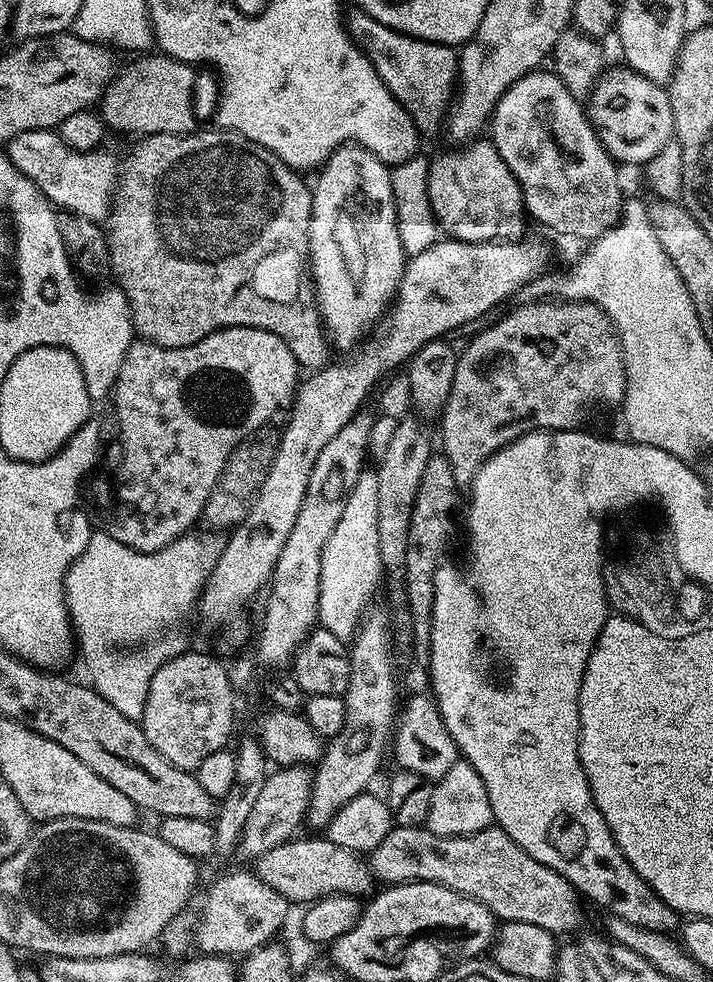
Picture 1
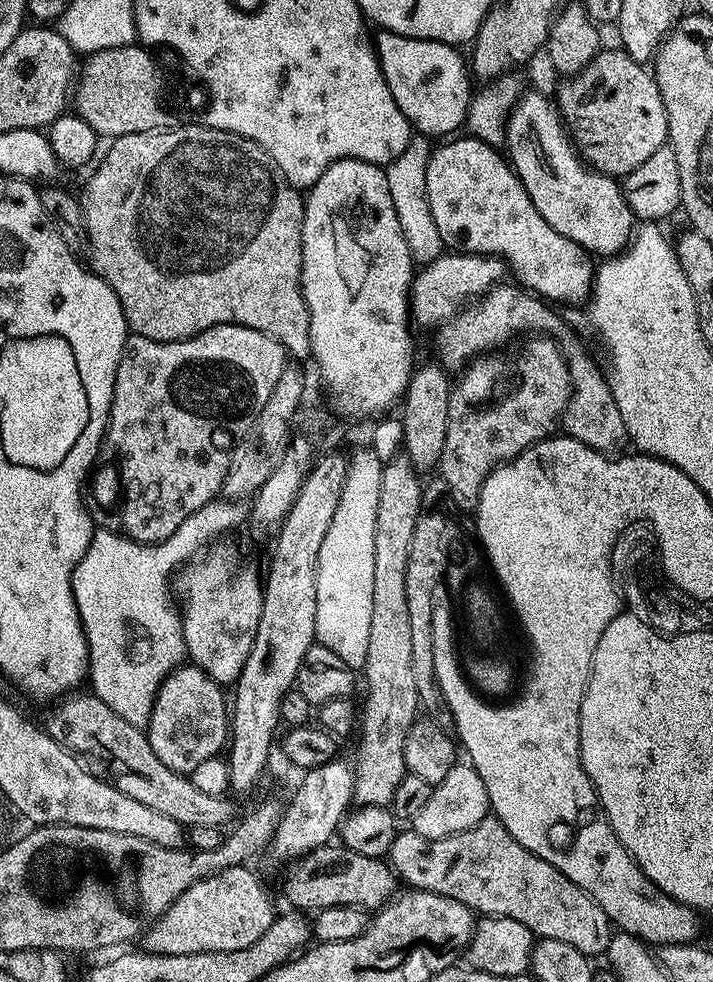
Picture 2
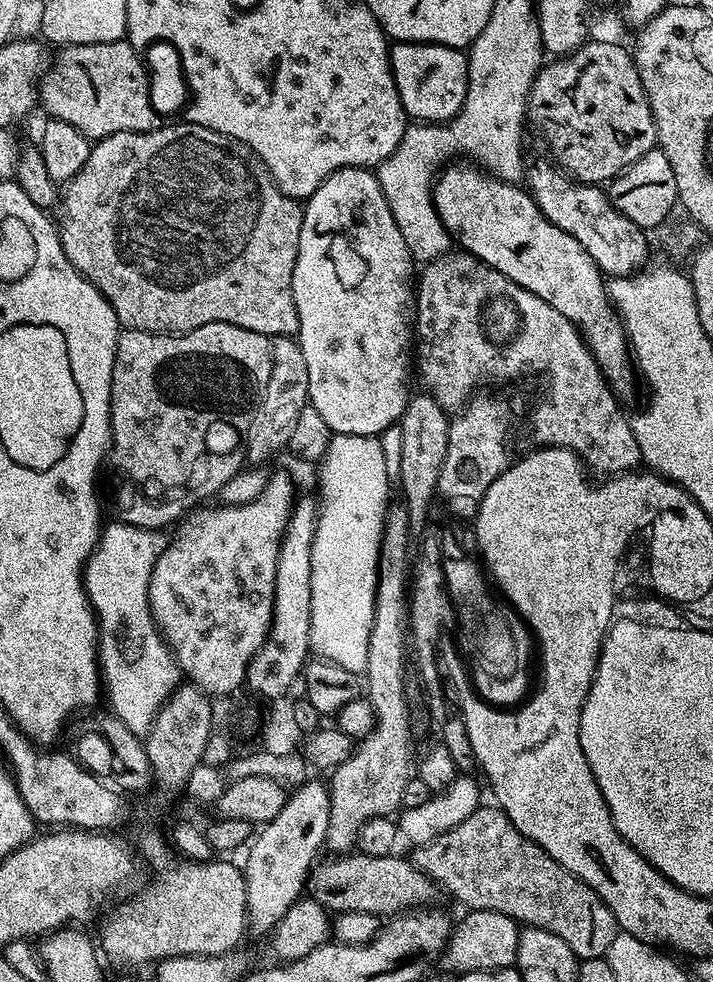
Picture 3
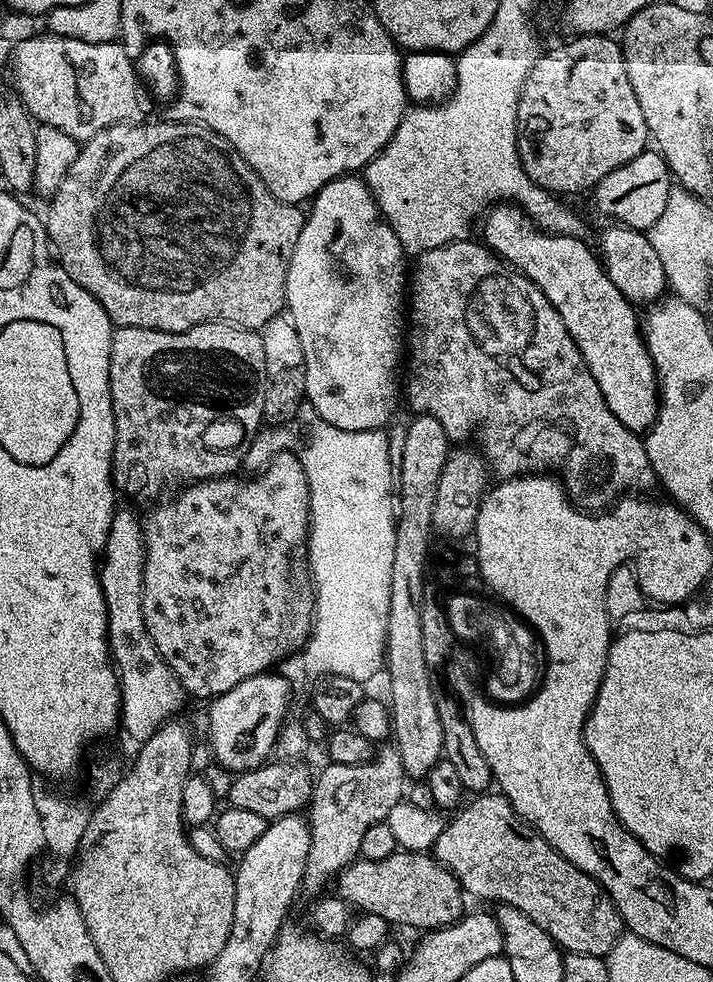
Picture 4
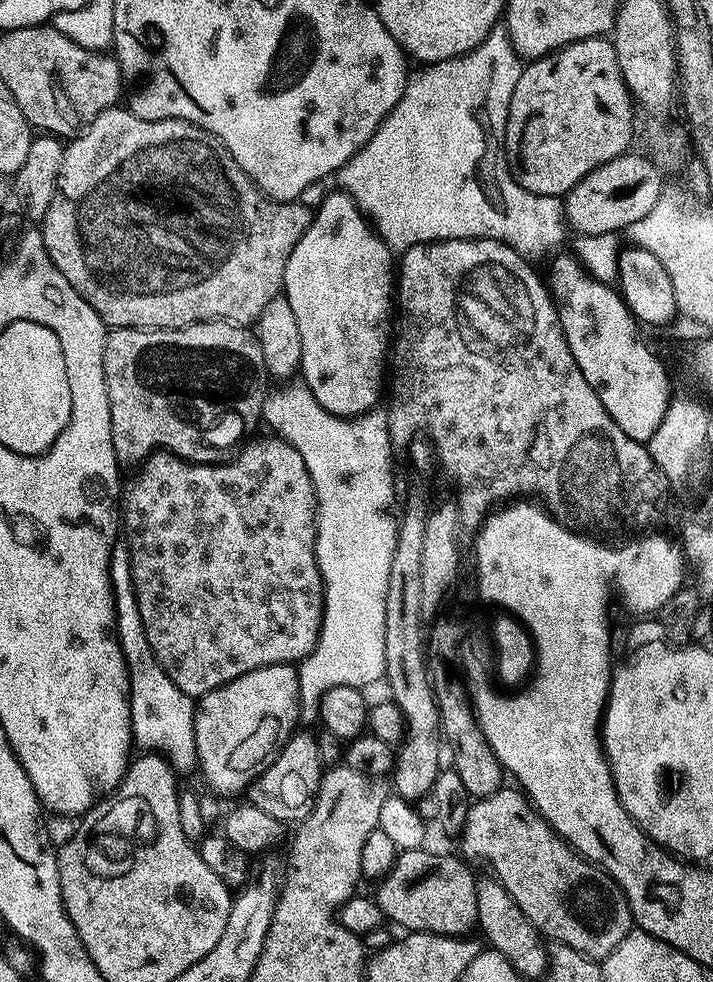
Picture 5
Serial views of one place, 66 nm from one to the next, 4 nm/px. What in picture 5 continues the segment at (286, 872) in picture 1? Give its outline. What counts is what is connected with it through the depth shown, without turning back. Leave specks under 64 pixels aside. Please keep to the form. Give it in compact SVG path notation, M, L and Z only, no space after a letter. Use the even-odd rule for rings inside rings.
M427 847L400 852L391 870L379 877L374 899L385 921L393 920L408 932L433 932L443 936L468 936L477 927L477 877L472 877L469 865L454 856L439 856L427 852Z

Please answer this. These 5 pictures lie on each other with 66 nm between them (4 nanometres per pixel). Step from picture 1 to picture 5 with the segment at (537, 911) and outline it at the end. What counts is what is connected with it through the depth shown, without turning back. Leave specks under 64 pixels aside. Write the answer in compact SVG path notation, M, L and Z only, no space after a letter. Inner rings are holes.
M501 786L488 797L477 799L469 807L464 826L458 833L460 848L464 851L463 859L468 862L485 860L492 867L491 875L509 892L510 898L521 908L522 914L541 937L549 936L549 941L570 946L597 962L603 961L634 927L626 898L620 887L601 868L578 855L540 817L519 787L511 787Z

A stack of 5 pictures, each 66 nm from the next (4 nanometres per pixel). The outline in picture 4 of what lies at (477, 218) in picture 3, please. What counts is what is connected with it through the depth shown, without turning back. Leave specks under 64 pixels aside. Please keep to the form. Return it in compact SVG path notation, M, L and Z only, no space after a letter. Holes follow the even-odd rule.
M500 202L493 205L485 218L482 237L485 247L492 249L505 263L516 271L521 271L528 280L534 282L558 311L583 360L590 366L590 372L606 398L611 413L627 429L637 434L651 428L659 412L659 380L656 367L653 366L653 360L644 344L640 318L634 312L635 307L605 274L597 253L593 249L591 251L583 239L543 231L523 209L513 203Z

